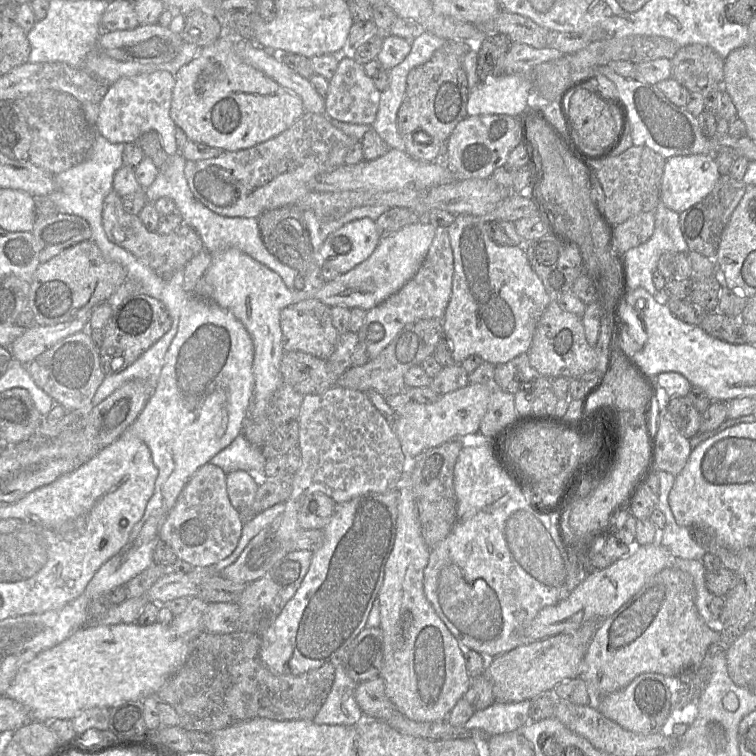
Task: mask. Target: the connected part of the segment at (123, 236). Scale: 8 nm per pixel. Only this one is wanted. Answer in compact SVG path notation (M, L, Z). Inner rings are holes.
M111 190L103 201L102 225L111 242L131 252L163 279L170 279L183 271L187 263L204 249L198 233L186 224L182 224L167 235L156 231L149 232L138 215L129 214L124 210L122 197L114 190Z

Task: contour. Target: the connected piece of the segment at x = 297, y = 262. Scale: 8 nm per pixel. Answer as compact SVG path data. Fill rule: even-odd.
M285 205L266 210L258 217L258 227L267 250L282 264L306 277L311 264L317 261L317 257L314 254L309 230L303 218L303 210L297 205Z

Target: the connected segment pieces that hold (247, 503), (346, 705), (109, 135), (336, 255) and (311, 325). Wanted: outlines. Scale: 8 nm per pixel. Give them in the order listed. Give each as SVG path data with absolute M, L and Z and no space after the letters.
M243 470L233 471L227 474L227 493L233 507L244 520L250 520L255 515L252 505L259 488L257 482L249 473Z
M339 660L328 662L333 663L335 667L334 682L312 721L316 724L353 725L363 717L363 712L355 699L358 683L346 674Z
M166 70L118 79L109 85L107 93L99 103L99 113L94 126L97 134L117 144L134 142L146 131L156 130L160 134L164 151L169 156L174 155L177 153L176 125L170 117L174 85L174 75Z
M361 218L343 225L324 241L318 259L341 274L345 274L367 260L381 238L376 222Z
M316 299L303 300L284 308L280 313L283 350L300 351L327 361L335 351L339 335L332 324L330 309Z

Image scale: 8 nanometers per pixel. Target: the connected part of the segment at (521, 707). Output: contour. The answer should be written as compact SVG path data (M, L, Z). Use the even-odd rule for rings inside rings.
M530 700L494 702L483 710L475 711L464 728L480 729L488 736L512 732L530 722L530 704Z

